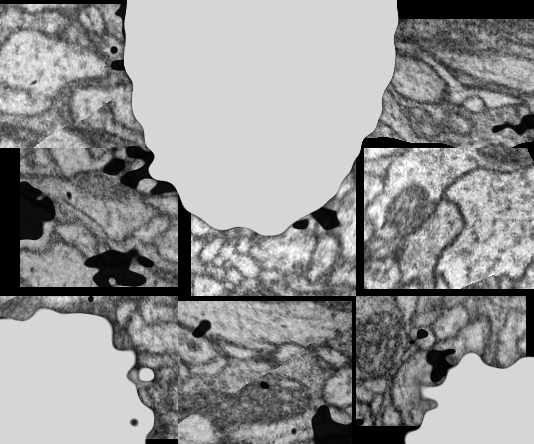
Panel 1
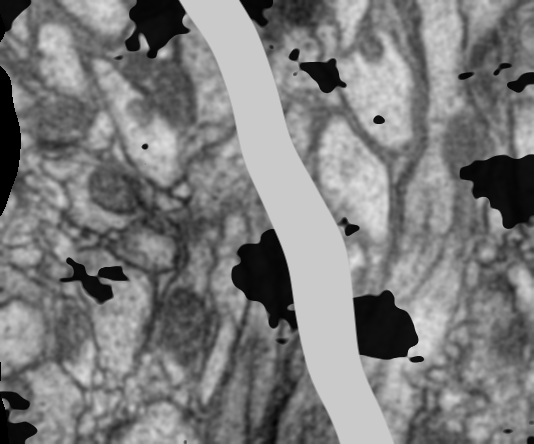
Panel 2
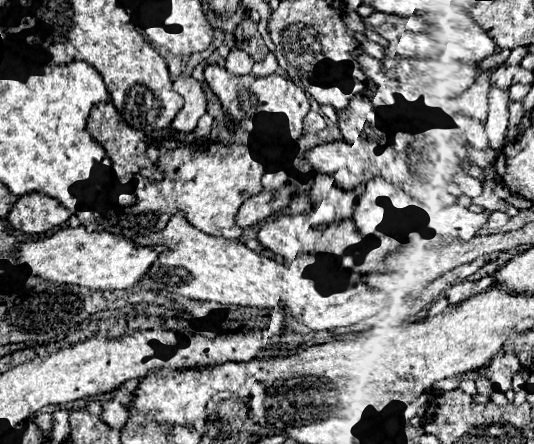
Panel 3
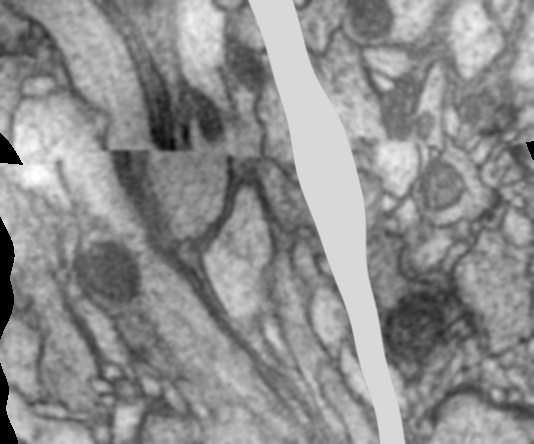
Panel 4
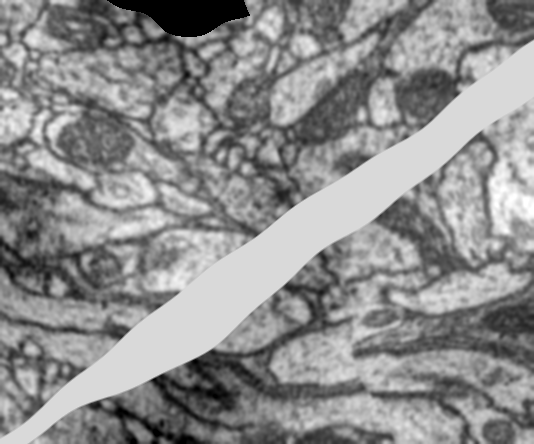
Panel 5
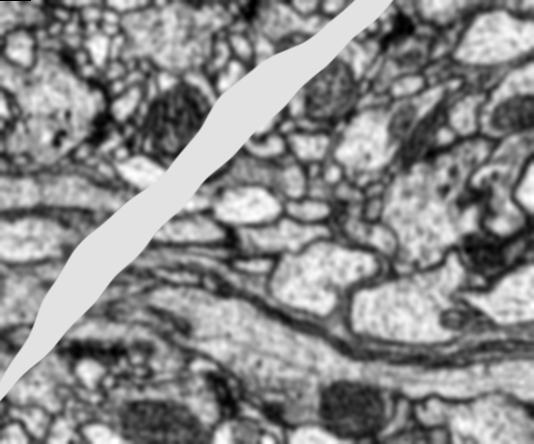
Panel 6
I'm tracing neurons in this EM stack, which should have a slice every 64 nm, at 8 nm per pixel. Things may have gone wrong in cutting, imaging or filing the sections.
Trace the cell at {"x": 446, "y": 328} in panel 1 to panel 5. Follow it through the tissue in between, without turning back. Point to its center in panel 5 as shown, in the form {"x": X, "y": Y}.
{"x": 304, "y": 45}

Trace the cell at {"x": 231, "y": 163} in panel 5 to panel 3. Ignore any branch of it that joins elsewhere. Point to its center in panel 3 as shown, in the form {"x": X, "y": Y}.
{"x": 334, "y": 96}

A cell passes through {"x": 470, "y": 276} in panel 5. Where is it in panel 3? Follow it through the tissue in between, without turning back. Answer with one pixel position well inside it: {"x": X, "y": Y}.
{"x": 95, "y": 260}

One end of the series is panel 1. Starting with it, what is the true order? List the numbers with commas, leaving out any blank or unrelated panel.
1, 3, 6, 4, 2, 5

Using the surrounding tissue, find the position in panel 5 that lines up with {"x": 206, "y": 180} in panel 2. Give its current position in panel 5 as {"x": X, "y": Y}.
{"x": 257, "y": 192}

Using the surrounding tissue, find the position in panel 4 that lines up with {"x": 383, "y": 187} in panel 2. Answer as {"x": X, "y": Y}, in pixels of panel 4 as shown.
{"x": 215, "y": 277}

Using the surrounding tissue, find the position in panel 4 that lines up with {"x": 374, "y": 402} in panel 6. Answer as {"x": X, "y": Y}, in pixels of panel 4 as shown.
{"x": 105, "y": 247}

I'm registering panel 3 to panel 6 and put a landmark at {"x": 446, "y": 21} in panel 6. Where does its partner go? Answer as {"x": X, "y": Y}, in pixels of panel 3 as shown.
{"x": 220, "y": 1}

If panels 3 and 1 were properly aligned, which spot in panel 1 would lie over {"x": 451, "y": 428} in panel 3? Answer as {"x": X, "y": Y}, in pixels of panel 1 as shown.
{"x": 301, "y": 375}

